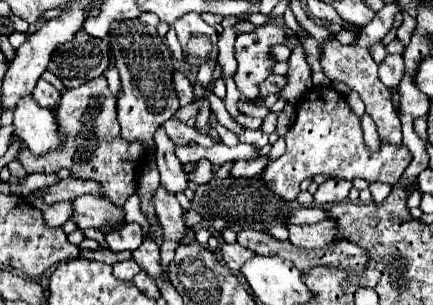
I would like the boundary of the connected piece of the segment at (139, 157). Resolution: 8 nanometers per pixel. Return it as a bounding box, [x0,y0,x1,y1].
[17,77,147,207]

